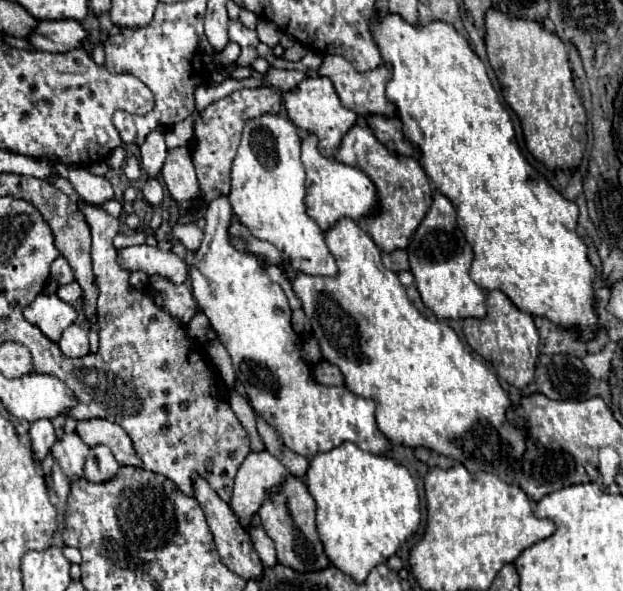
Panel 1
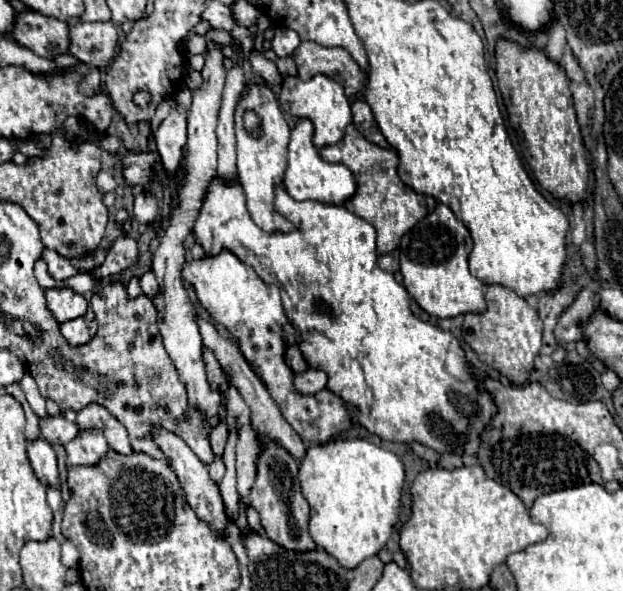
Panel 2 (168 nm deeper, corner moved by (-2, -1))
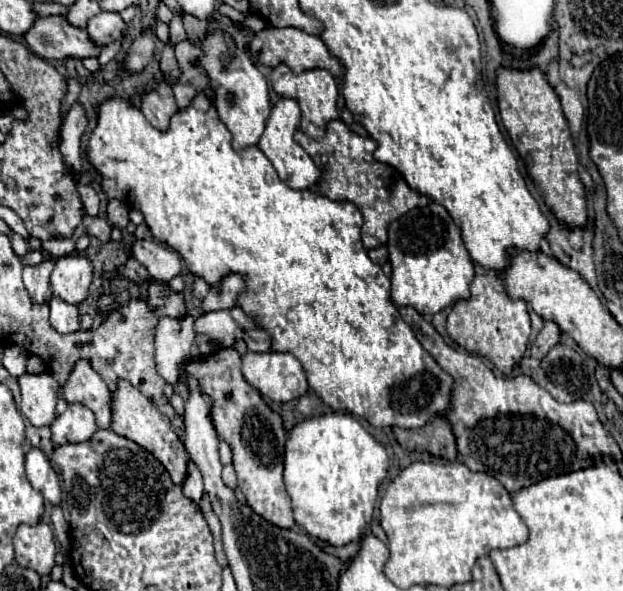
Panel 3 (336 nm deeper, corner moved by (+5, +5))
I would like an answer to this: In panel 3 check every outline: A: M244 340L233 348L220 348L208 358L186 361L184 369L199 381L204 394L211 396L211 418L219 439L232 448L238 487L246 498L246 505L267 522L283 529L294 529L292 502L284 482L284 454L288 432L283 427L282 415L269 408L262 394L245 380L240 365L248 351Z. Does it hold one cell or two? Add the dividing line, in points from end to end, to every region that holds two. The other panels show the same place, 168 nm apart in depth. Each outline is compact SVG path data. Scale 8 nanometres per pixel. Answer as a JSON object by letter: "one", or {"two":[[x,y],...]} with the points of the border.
{"A":"one"}

